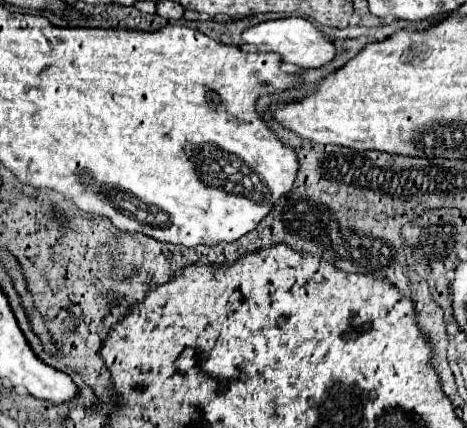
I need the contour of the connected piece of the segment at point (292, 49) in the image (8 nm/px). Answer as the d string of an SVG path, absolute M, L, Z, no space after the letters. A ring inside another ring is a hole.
M291 16L291 18L279 18L279 20L267 20L261 24L255 24L241 32L241 40L255 46L261 52L275 52L281 56L283 62L295 64L299 68L317 68L327 64L335 56L335 46L331 38L325 38L323 32L319 32L309 20Z

